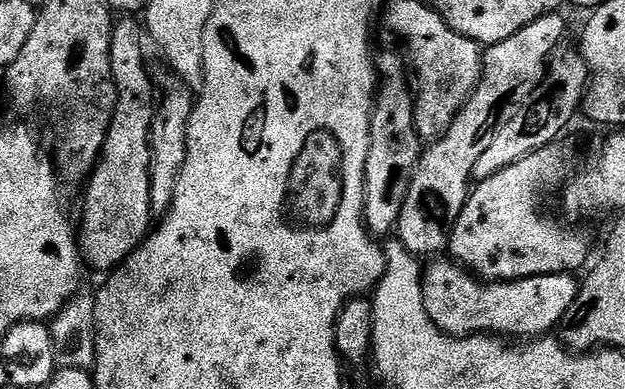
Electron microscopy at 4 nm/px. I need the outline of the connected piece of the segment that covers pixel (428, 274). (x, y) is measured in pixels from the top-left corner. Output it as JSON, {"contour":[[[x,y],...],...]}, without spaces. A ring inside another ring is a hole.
{"contour":[[[436,258],[423,269],[424,305],[430,322],[448,336],[491,334],[501,338],[544,338],[570,310],[578,291],[572,274],[546,274],[525,280],[485,282],[448,258]]]}

